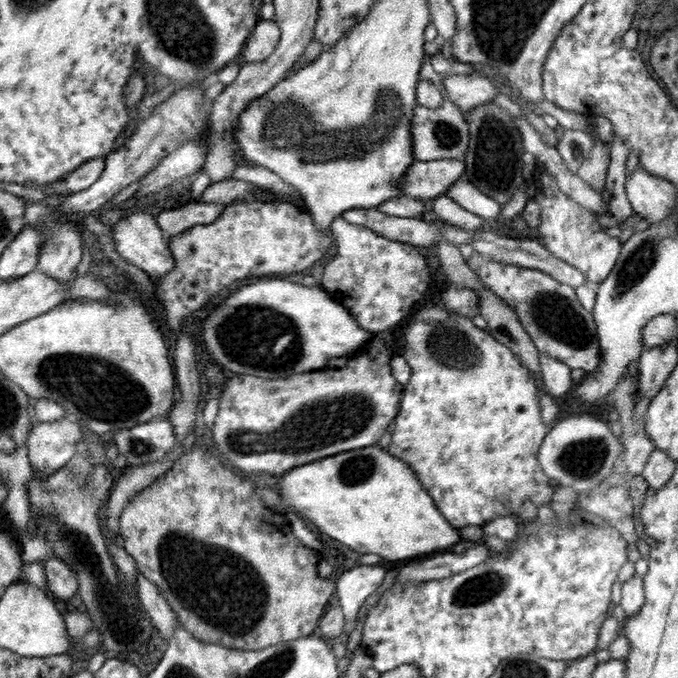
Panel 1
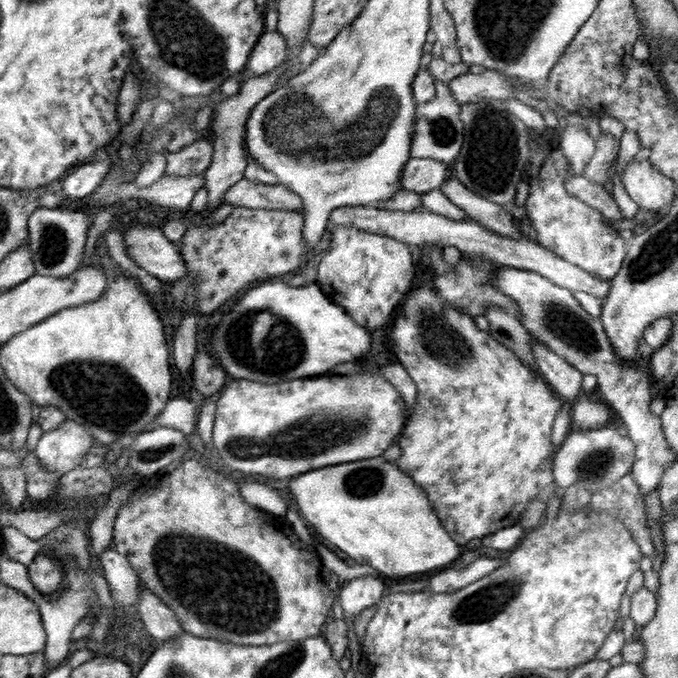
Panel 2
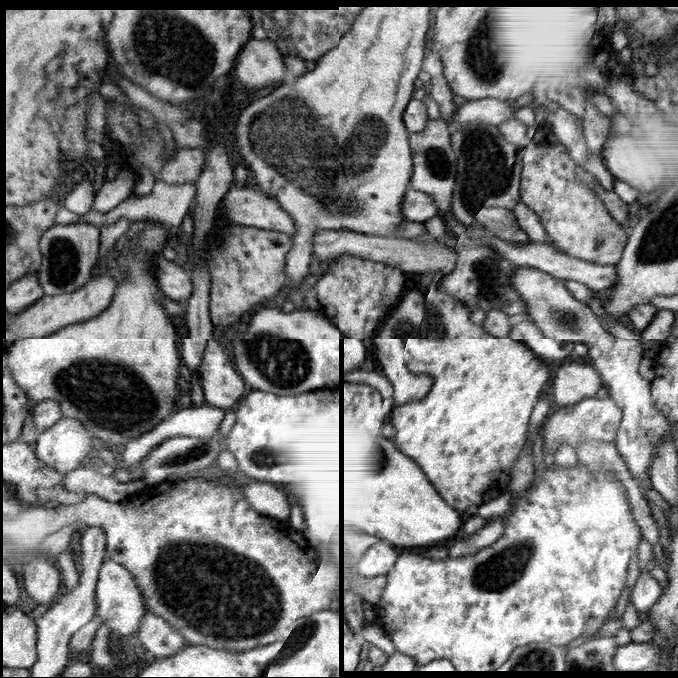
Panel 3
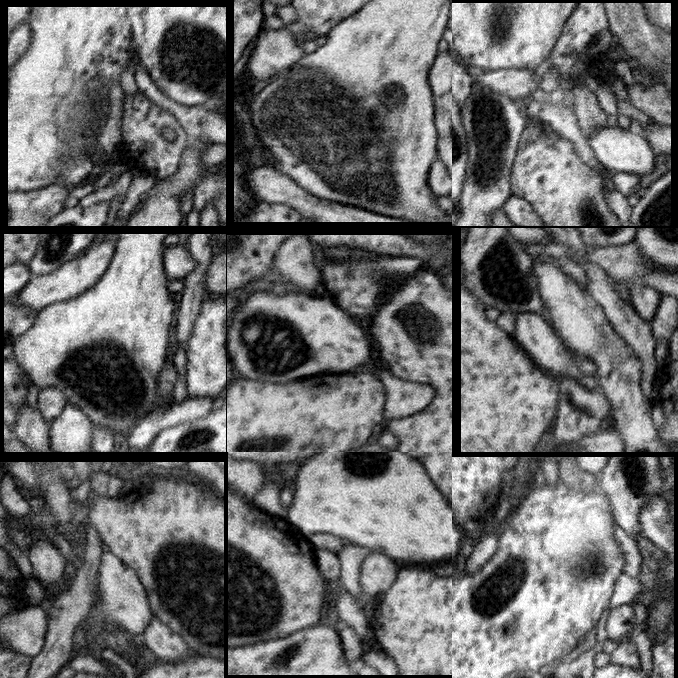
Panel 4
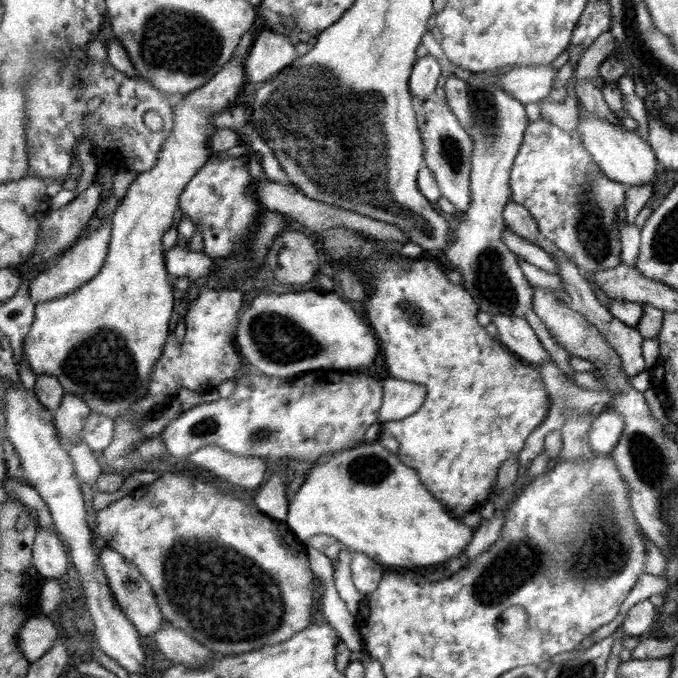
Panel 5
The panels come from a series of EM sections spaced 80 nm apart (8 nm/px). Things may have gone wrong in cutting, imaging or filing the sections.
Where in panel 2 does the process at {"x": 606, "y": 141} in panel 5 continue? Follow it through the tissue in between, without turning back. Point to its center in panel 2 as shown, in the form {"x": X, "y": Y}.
{"x": 652, "y": 191}

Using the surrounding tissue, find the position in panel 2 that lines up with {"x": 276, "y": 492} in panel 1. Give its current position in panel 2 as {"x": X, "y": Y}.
{"x": 277, "y": 495}

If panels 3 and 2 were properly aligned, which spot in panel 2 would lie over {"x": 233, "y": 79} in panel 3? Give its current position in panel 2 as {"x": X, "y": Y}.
{"x": 247, "y": 75}

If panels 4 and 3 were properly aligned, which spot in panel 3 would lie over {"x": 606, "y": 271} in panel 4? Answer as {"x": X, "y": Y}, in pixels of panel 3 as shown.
{"x": 594, "y": 286}

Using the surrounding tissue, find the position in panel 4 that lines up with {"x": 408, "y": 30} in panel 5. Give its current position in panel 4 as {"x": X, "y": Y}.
{"x": 427, "y": 21}

